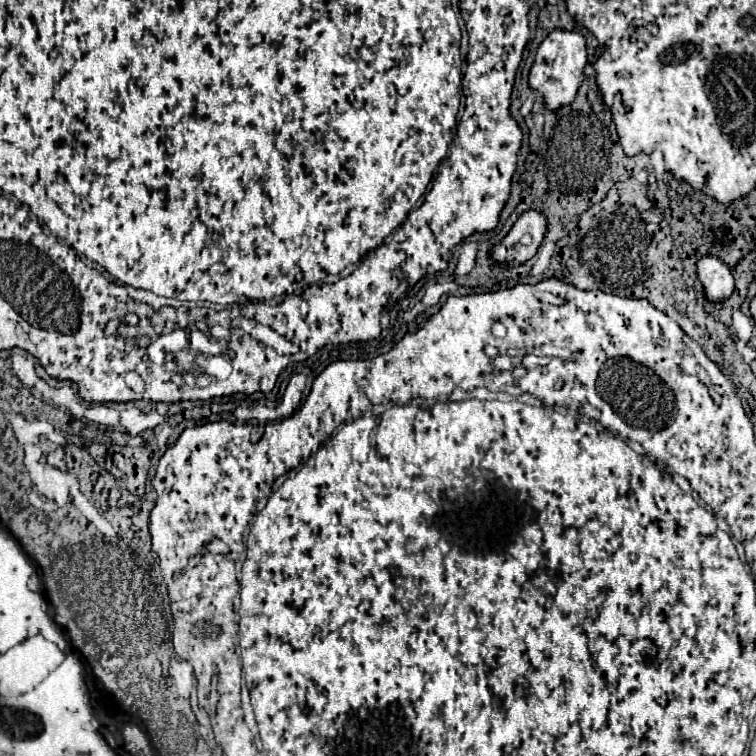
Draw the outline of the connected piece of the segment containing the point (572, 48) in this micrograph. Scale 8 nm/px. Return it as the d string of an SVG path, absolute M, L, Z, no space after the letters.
M552 30L544 42L540 44L538 52L536 52L536 60L530 68L530 88L542 94L544 100L544 108L546 110L560 110L562 106L568 106L574 102L576 92L580 88L580 78L582 78L582 70L586 64L586 42L582 34L576 32L568 32L568 30Z

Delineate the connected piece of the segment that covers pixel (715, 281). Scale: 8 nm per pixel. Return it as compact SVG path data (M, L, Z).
M704 256L698 260L698 280L704 286L704 294L710 302L720 304L728 300L734 292L734 278L728 266L714 256Z

